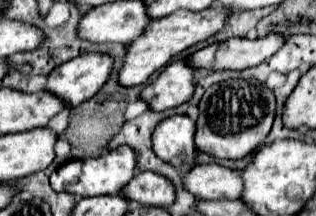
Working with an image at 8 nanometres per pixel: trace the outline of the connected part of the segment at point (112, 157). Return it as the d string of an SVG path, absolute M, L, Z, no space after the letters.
M120 145L102 153L98 159L78 159L68 161L60 169L50 175L50 185L54 191L68 191L80 197L96 197L96 195L120 195L120 191L128 185L128 181L138 171L138 155L128 145Z

